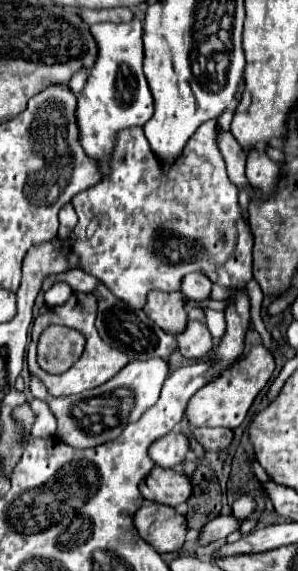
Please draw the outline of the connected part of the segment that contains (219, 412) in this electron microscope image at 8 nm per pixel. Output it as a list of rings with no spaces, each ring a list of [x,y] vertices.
[[[253,346],[243,358],[239,358],[231,368],[223,370],[219,378],[211,380],[207,386],[203,386],[187,404],[187,420],[191,426],[225,426],[225,428],[237,428],[251,408],[257,394],[267,386],[271,374],[275,370],[273,354],[267,352],[263,346]]]

